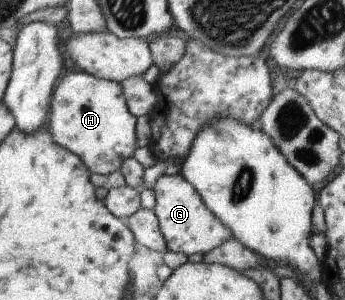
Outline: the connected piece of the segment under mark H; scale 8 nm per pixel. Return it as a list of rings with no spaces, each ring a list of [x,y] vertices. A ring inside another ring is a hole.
[[[67,70],[56,84],[46,117],[52,141],[79,157],[91,174],[109,175],[119,172],[122,161],[131,158],[137,149],[137,117],[129,113],[121,85],[75,70]]]

